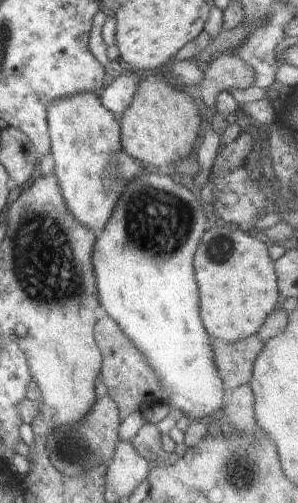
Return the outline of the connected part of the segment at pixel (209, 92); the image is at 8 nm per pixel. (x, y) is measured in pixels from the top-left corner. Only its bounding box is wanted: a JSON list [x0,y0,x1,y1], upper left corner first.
[197,52,254,107]

